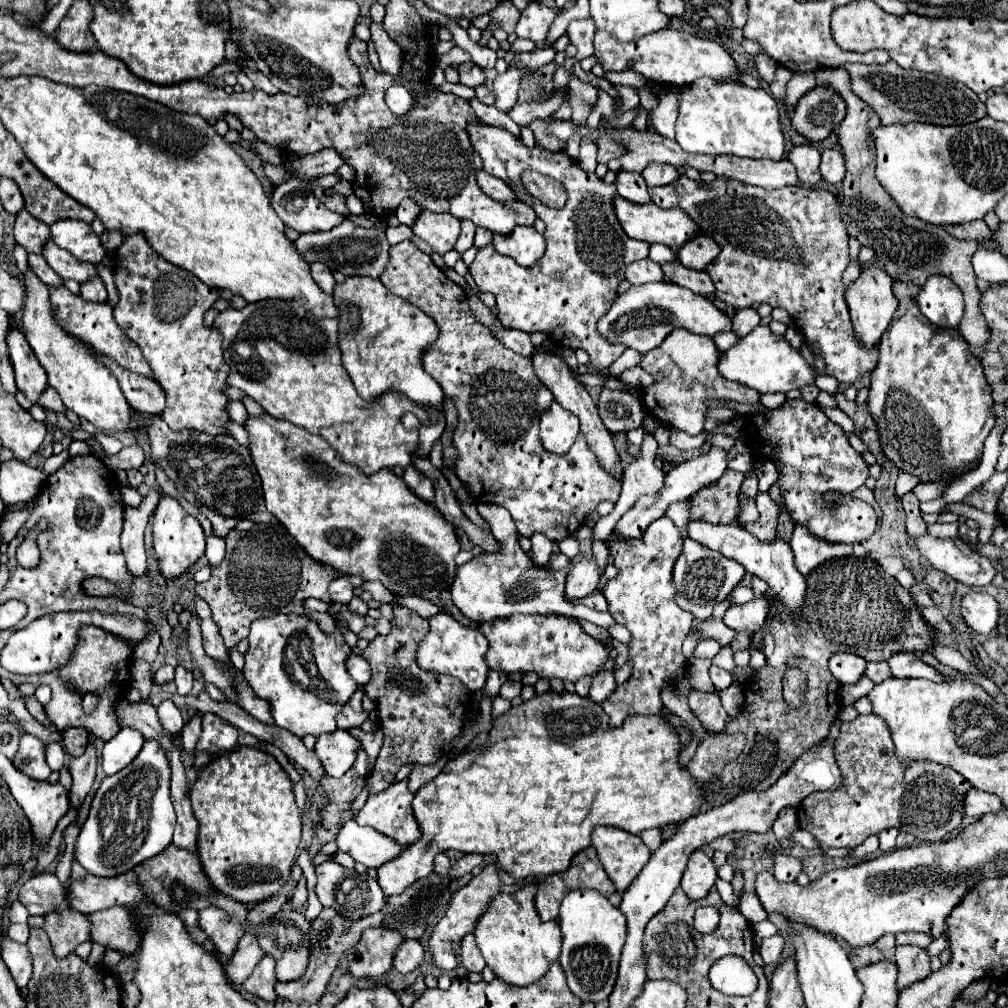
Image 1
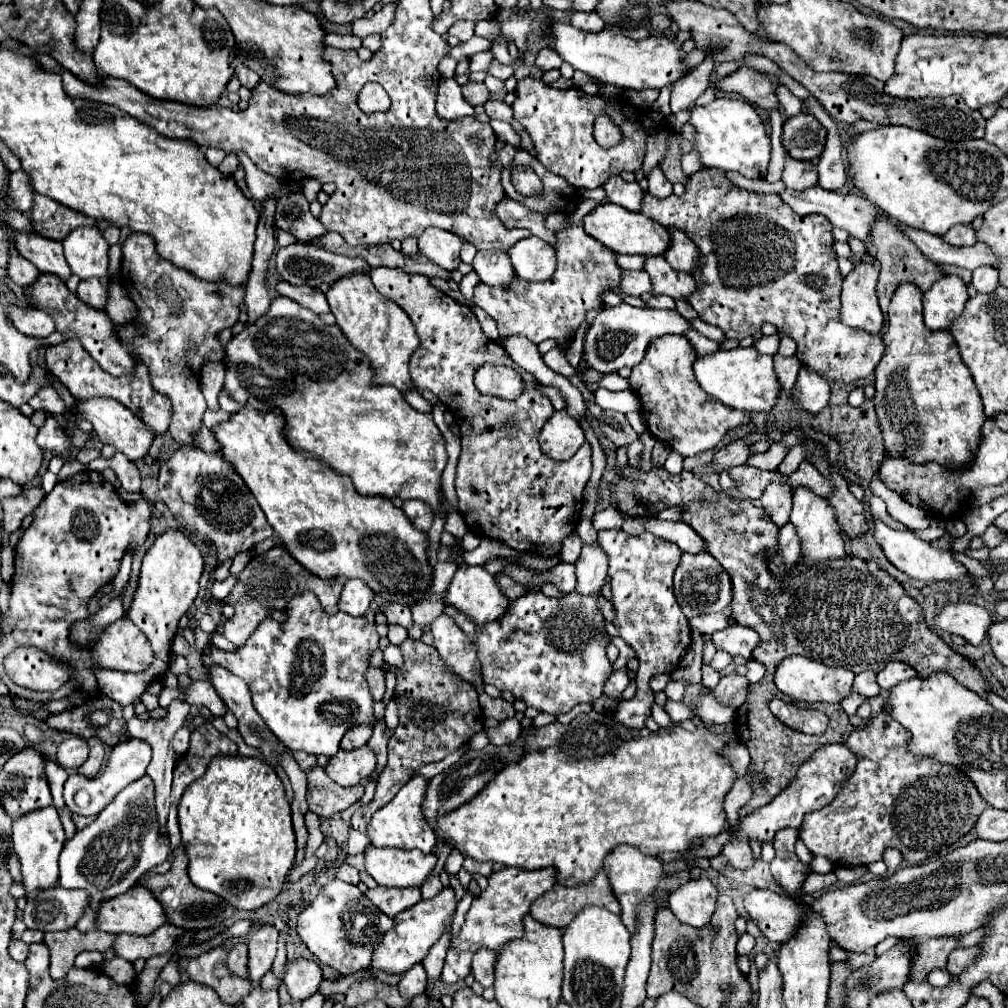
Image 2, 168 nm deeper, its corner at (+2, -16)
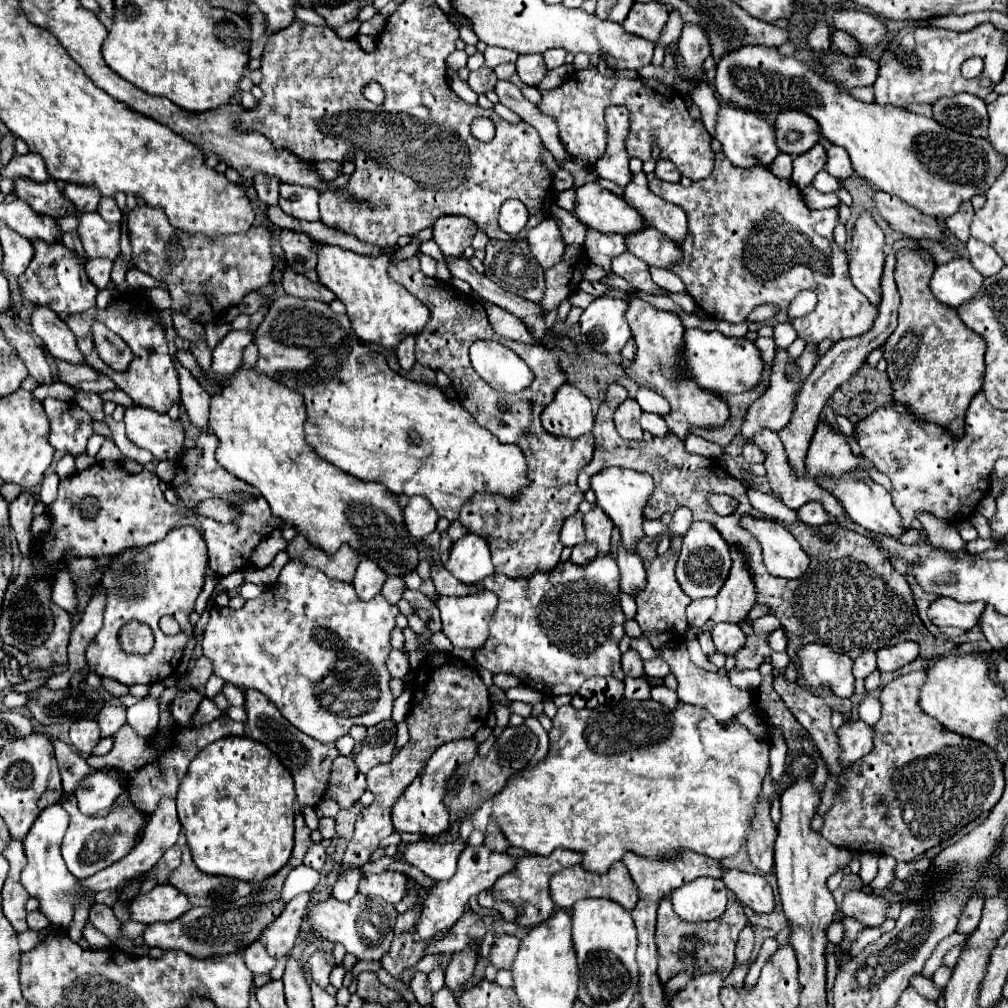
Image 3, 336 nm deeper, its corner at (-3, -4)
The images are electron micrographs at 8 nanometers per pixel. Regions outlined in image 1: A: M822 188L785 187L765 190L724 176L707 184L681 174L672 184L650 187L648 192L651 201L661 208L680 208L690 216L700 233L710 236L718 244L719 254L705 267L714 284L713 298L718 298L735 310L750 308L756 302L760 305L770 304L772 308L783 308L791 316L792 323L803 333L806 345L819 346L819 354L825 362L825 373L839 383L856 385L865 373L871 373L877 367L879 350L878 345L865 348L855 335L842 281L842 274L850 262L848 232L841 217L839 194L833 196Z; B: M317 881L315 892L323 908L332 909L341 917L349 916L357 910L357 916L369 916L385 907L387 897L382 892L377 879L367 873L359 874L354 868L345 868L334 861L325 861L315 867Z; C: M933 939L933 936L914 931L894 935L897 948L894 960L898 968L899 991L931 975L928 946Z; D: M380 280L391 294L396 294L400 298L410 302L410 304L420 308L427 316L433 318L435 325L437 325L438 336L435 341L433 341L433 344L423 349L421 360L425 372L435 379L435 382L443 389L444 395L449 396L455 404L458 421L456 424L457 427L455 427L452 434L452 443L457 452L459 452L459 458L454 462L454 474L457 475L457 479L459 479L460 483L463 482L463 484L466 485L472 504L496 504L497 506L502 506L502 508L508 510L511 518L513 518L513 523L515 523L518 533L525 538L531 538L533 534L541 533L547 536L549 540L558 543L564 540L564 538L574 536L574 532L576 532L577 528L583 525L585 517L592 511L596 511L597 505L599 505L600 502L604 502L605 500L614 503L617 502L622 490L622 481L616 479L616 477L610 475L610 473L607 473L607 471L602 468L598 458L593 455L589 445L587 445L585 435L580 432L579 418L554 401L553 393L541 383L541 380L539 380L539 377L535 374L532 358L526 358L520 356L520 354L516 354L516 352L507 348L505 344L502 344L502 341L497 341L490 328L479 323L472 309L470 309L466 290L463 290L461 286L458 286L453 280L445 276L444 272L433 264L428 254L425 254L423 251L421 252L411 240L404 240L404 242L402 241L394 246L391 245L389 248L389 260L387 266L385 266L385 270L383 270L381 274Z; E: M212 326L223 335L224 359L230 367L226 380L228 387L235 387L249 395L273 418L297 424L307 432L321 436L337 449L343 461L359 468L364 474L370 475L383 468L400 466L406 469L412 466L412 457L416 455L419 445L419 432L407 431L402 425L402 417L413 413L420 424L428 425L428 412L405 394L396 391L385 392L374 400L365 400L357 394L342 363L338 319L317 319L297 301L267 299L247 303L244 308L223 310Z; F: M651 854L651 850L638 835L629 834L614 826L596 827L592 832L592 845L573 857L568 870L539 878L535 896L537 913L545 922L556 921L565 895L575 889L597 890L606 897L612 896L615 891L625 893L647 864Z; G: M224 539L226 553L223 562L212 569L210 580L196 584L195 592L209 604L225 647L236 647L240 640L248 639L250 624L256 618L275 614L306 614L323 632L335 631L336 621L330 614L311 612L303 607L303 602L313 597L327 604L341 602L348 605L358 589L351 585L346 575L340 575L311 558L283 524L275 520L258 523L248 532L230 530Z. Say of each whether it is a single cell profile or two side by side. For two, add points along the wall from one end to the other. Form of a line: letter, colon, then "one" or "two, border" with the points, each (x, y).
A: one
B: one
C: two, border (896, 945), (915, 944), (927, 949)
D: two, border (554, 401), (539, 417), (539, 439), (542, 445), (553, 453), (565, 454), (579, 431)
E: one
F: two, border (592, 844), (603, 870), (616, 890)
G: two, border (340, 576), (327, 589), (332, 601)

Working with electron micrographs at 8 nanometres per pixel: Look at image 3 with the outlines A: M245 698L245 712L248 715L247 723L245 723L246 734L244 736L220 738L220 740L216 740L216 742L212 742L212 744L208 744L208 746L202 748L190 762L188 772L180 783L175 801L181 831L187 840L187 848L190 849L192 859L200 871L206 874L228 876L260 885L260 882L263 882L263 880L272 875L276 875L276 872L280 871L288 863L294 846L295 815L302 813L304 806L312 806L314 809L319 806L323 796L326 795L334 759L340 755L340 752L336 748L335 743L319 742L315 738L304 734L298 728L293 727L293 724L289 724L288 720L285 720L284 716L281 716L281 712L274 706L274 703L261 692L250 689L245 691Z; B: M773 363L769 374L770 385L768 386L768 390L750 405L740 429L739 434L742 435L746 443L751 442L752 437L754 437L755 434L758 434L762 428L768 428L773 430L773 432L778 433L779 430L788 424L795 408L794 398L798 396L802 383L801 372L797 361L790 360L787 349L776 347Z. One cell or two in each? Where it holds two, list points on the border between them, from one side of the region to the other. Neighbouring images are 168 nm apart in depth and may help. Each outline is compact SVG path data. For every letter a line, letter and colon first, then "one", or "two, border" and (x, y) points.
A: two, border (245, 734), (263, 743), (288, 770), (294, 784), (296, 795), (294, 811), (296, 813)
B: one

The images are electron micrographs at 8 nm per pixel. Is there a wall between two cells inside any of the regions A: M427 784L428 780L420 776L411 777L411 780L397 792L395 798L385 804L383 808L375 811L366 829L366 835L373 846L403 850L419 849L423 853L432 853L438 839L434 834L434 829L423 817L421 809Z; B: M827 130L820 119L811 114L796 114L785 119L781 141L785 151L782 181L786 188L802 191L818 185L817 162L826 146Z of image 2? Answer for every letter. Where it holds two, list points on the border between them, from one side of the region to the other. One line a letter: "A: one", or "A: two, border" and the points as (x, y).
A: one
B: two, border (785, 151), (794, 159), (814, 161)

